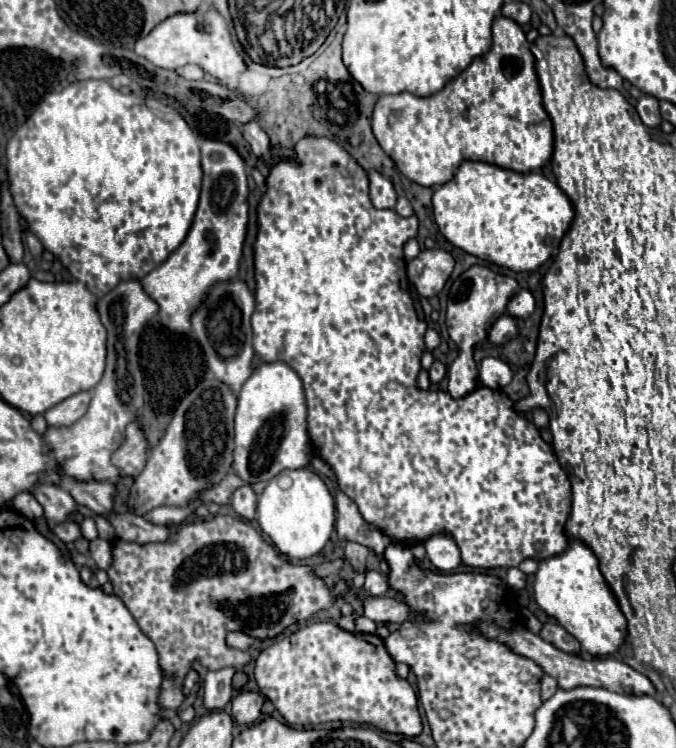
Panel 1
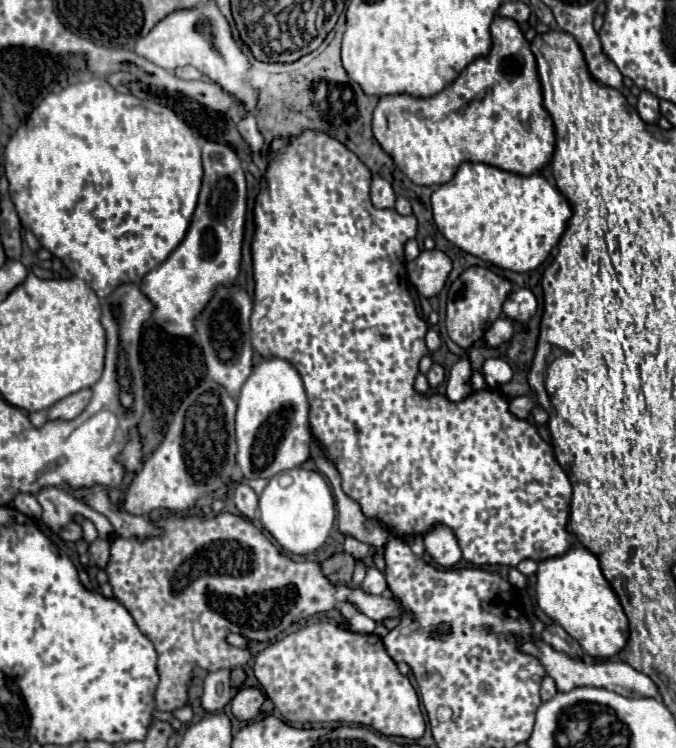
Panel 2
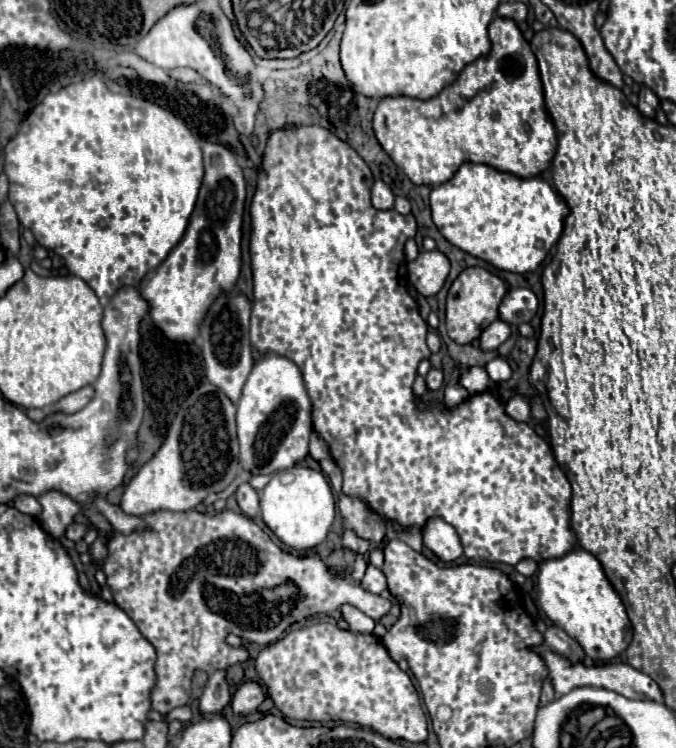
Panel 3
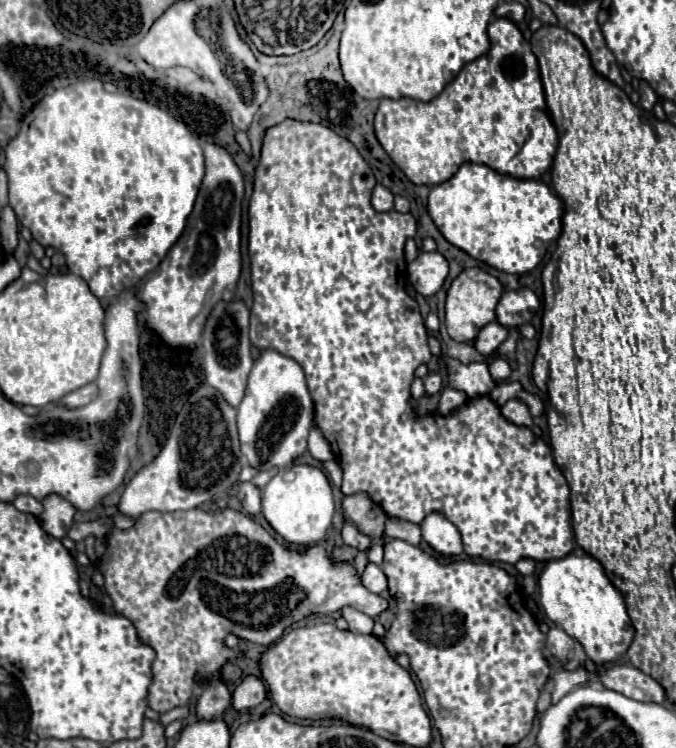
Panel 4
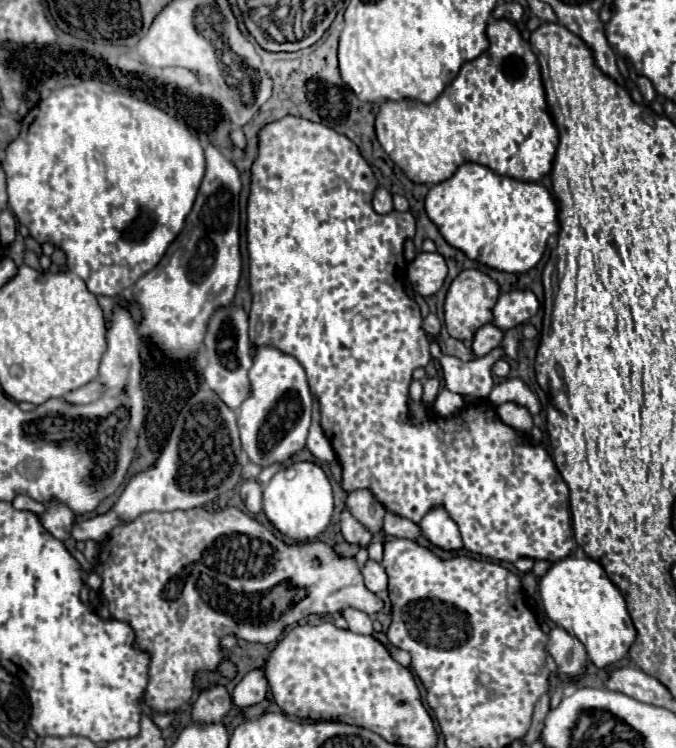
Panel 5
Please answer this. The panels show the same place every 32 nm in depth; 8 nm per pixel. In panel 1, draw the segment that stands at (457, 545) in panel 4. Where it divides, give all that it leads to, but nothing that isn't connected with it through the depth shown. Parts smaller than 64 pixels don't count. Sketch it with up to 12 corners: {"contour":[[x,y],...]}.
{"contour":[[450,536],[424,542],[426,558],[438,572],[460,566],[460,550]]}

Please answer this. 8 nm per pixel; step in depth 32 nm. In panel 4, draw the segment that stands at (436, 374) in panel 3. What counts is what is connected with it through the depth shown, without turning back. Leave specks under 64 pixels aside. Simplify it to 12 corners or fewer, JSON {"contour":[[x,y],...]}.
{"contour":[[430,372],[424,378],[426,394],[436,394],[442,388],[442,376]]}

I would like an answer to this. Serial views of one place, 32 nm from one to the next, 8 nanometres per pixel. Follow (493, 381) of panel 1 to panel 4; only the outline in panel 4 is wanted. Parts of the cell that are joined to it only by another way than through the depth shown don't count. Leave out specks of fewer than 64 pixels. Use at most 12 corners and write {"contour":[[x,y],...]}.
{"contour":[[504,358],[488,364],[492,380],[508,380],[510,366]]}

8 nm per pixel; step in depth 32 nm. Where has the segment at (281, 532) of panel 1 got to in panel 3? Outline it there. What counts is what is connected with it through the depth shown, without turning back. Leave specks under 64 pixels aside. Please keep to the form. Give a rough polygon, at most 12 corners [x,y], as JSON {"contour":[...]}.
{"contour":[[320,470],[272,476],[260,514],[292,552],[322,544],[336,504]]}

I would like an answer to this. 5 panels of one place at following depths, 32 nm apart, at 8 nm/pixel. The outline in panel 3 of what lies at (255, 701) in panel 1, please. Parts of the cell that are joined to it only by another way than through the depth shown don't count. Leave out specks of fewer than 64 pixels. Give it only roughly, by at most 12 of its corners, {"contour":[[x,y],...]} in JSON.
{"contour":[[244,682],[232,698],[238,716],[258,712],[266,694],[260,684]]}

